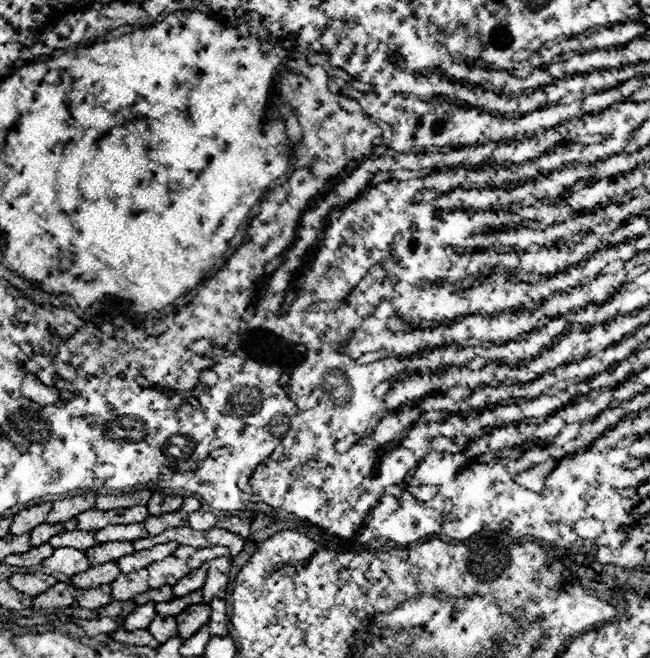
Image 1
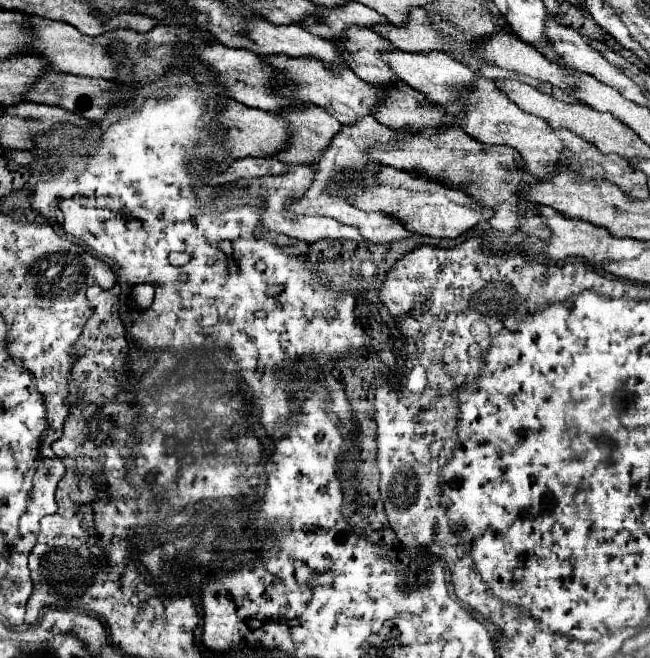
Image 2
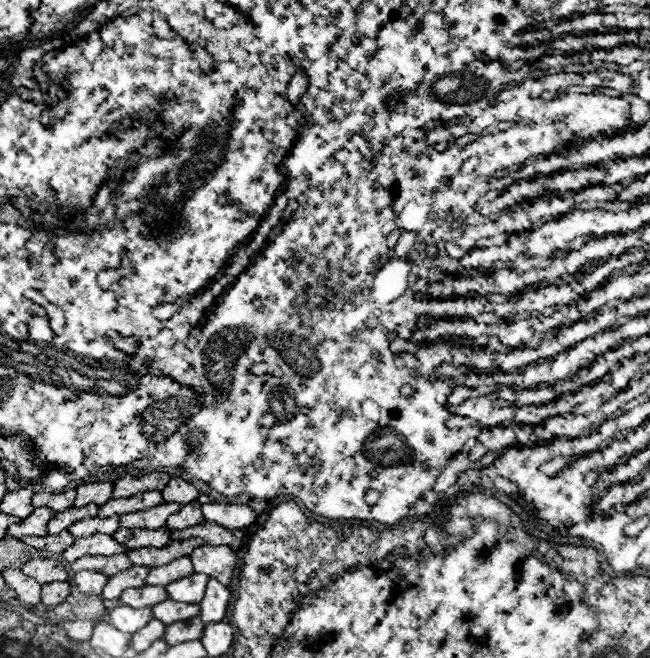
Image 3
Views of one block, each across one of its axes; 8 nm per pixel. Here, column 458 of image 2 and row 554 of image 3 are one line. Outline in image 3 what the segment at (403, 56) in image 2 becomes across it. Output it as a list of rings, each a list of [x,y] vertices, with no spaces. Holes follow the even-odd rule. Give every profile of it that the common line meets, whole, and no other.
[[[96,536],[96,538],[76,538],[74,546],[62,552],[62,558],[68,562],[76,562],[82,556],[114,556],[114,554],[126,554],[126,552],[130,550],[120,546],[120,542],[116,542],[114,538]]]

